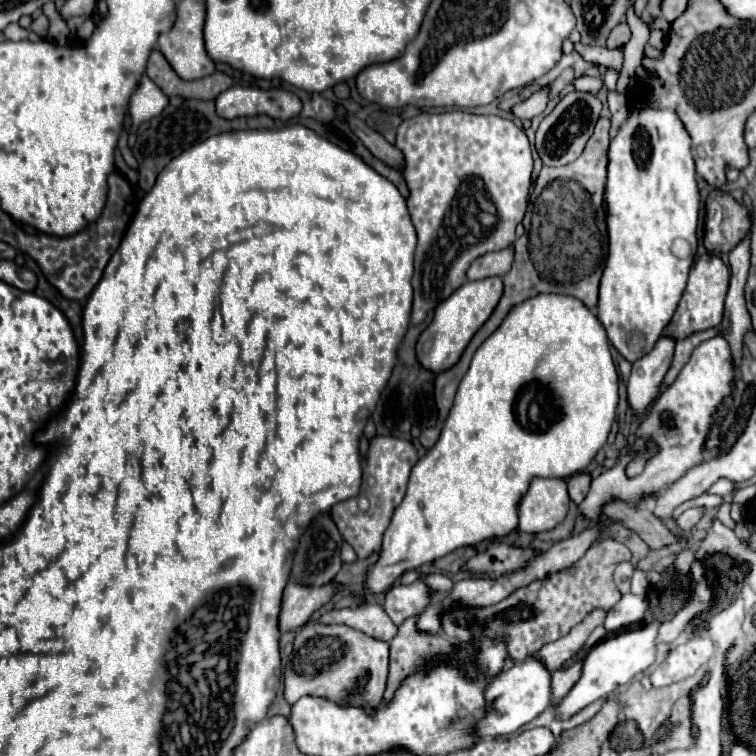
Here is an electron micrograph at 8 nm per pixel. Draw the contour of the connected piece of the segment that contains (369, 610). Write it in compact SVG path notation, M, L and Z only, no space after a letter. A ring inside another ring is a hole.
M369 602L361 604L357 608L343 608L343 610L331 610L321 616L323 624L347 624L371 638L391 642L397 634L397 626L391 622L391 618L385 614L383 606Z

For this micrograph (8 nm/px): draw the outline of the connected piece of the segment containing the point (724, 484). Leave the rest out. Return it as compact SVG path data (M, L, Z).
M721 478L721 480L717 480L717 482L711 486L709 494L727 496L727 494L731 494L731 490L733 490L733 482L731 482L731 480L725 480L725 478Z

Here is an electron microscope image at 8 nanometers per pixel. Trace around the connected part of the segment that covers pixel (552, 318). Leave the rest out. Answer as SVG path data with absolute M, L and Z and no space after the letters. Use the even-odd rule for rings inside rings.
M537 294L515 306L503 324L477 348L459 384L441 436L413 466L407 494L395 508L391 524L385 530L379 560L367 568L365 582L355 596L367 598L371 594L383 594L407 570L429 564L461 546L475 546L515 530L517 504L527 492L531 478L569 478L571 474L583 472L607 442L619 400L617 382L619 378L605 328L581 300L559 294ZM535 380L551 390L561 412L559 420L551 420L547 428L523 428L515 418L513 404L519 388Z

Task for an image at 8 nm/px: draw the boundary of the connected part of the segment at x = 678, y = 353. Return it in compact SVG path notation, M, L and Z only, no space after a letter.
M709 328L709 330L703 330L703 332L697 332L697 334L691 334L689 338L681 340L677 346L675 346L675 354L673 354L673 364L671 368L667 370L665 378L663 378L663 386L669 386L673 384L673 380L677 378L679 370L685 366L685 362L689 360L691 352L695 350L695 346L699 346L703 340L709 340L713 336L719 334L719 328Z

